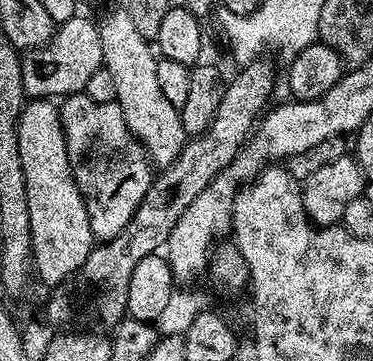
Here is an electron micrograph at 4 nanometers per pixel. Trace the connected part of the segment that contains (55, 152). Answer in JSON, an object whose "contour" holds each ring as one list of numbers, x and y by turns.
{"contour":[[34,98,24,103,18,120,18,152,26,175,26,204,30,204,30,236,34,274,48,285,61,286,86,264,94,245,86,204,72,179,66,140,55,101]]}

